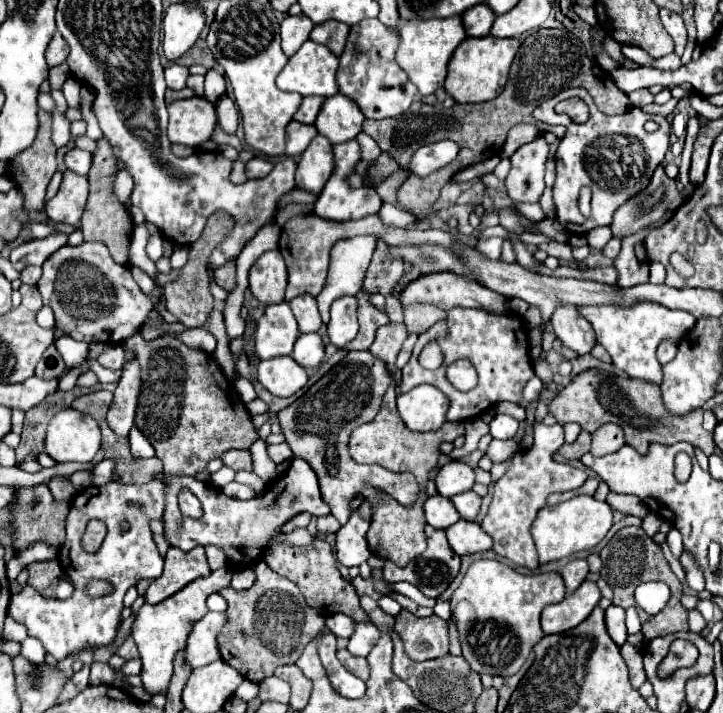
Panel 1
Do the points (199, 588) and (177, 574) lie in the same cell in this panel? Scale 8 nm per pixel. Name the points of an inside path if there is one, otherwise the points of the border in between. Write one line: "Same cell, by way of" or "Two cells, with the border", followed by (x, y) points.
Two cells, with the border (145, 602), (150, 605), (164, 602), (178, 591), (183, 590), (194, 579), (209, 577), (211, 571)

